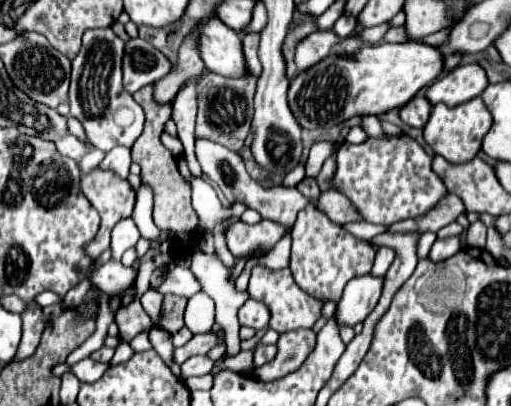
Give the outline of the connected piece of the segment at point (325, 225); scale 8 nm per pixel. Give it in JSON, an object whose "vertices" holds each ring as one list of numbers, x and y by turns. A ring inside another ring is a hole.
{"vertices":[[305,178,297,186,297,190,301,190,301,194,305,194,309,204,307,204,307,208,303,208,299,212,297,222,291,230,293,246,291,246,289,268,293,272,295,282,305,292,309,292,315,298,323,298,323,300,333,298,339,302,341,292,351,278,369,274,373,260,375,260,375,250,367,240,361,240,357,236,349,234,341,224,333,224,329,218,325,218,323,212,319,212,317,204,315,204,315,200,319,196,315,178]]}

